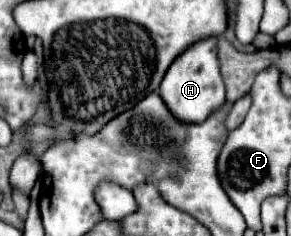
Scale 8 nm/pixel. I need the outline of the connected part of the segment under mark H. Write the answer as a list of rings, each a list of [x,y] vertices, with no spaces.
[[[216,38],[196,42],[196,46],[190,46],[184,54],[180,54],[170,64],[158,92],[170,114],[182,124],[200,124],[208,120],[216,110],[220,110],[226,100],[224,100],[224,82],[216,58]]]

